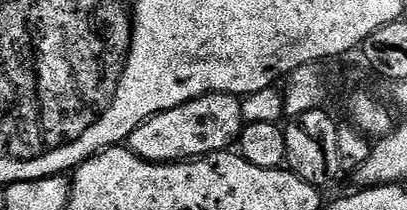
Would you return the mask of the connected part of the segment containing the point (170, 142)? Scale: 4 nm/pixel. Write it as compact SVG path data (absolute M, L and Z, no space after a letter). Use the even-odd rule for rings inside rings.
M213 92L148 118L132 130L128 147L150 164L197 160L200 156L211 156L213 152L227 151L237 141L243 127L241 99L232 94Z

